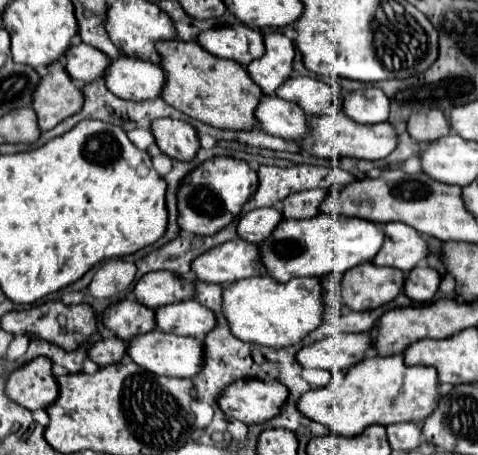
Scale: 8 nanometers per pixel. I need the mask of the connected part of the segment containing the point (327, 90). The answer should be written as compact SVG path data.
M293 74L291 78L281 84L275 92L277 96L295 102L299 108L303 108L307 114L323 114L323 110L337 102L337 92L333 86L325 84L323 80L315 80L309 76Z

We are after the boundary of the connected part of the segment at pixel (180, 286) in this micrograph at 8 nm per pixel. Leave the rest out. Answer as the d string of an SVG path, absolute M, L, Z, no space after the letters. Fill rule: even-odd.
M157 270L157 272L147 272L135 284L133 294L135 294L137 302L155 310L159 306L191 298L193 296L193 282L181 278L173 272Z

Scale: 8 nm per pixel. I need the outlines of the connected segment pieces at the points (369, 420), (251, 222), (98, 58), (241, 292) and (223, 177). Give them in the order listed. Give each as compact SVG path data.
M401 354L389 358L373 356L349 368L341 384L325 384L301 394L297 410L339 436L357 436L371 424L387 426L393 422L425 420L425 416L437 406L439 380L435 372L435 368L427 366L405 366Z
M257 208L247 212L239 224L237 224L237 234L239 238L251 242L251 244L259 244L261 240L265 240L265 236L269 236L269 232L273 232L273 228L281 222L281 212L277 208Z
M77 44L65 52L65 70L73 80L81 80L85 84L93 82L105 74L107 66L107 56L93 46Z
M269 276L237 280L223 288L223 314L229 330L243 342L283 348L297 344L323 322L323 286L317 278L293 278L285 284Z
M215 156L193 168L179 184L177 210L179 226L197 236L211 236L227 226L239 212L245 200L257 188L257 172L245 162L231 156Z

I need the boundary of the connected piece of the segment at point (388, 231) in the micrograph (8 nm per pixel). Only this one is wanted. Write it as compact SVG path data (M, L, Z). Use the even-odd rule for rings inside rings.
M389 222L383 224L383 234L385 244L381 246L381 252L377 252L377 256L373 258L373 264L409 272L425 260L427 244L415 228L409 228L401 222Z

